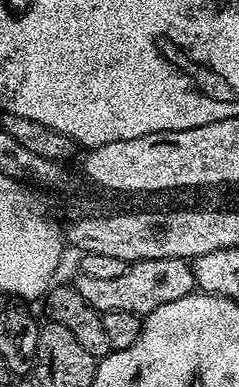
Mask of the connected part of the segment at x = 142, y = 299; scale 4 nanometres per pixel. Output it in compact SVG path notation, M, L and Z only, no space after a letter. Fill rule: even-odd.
M162 258L161 260L141 260L128 265L126 272L114 280L97 280L97 276L84 274L76 277L73 285L81 296L102 315L109 312L133 312L145 316L161 304L181 300L181 296L196 289L195 272L192 263L185 258Z

